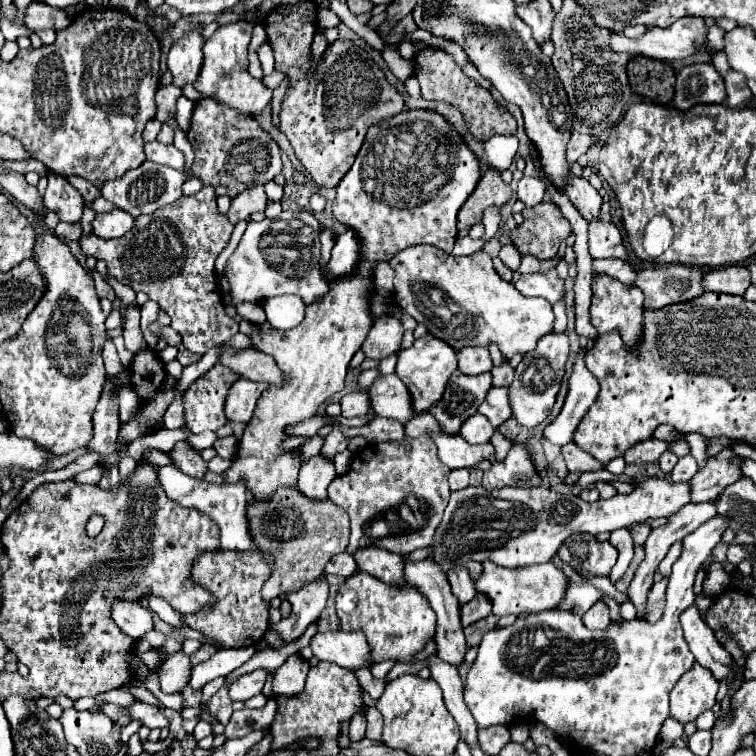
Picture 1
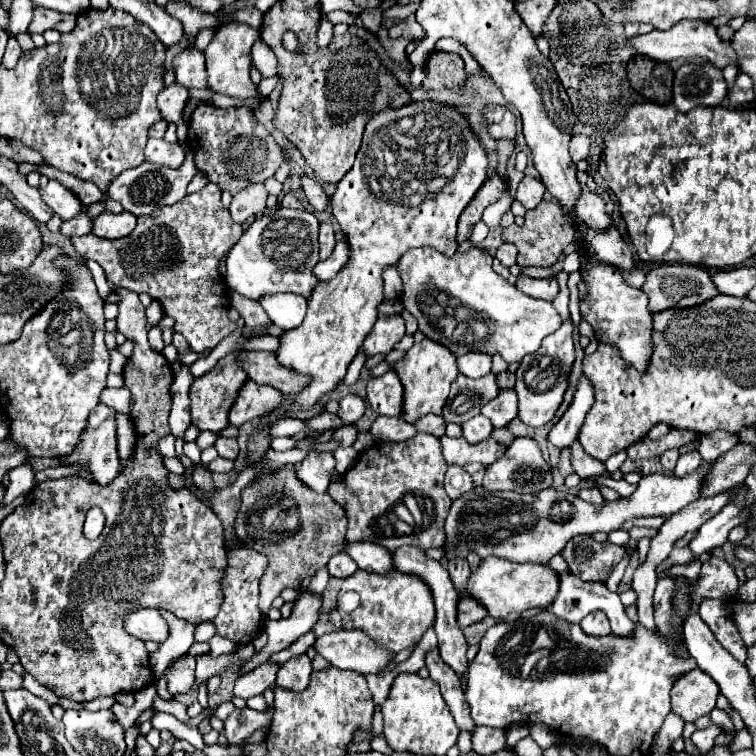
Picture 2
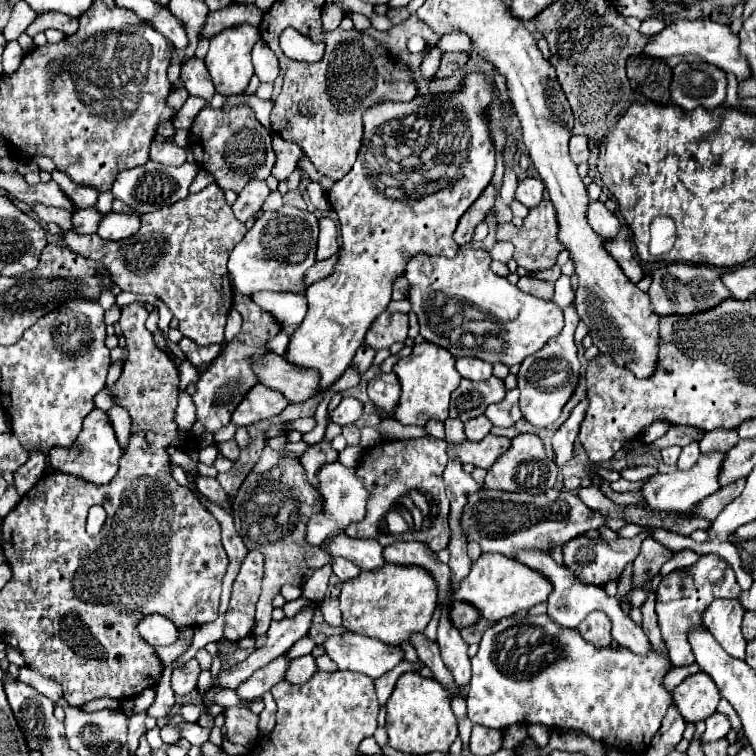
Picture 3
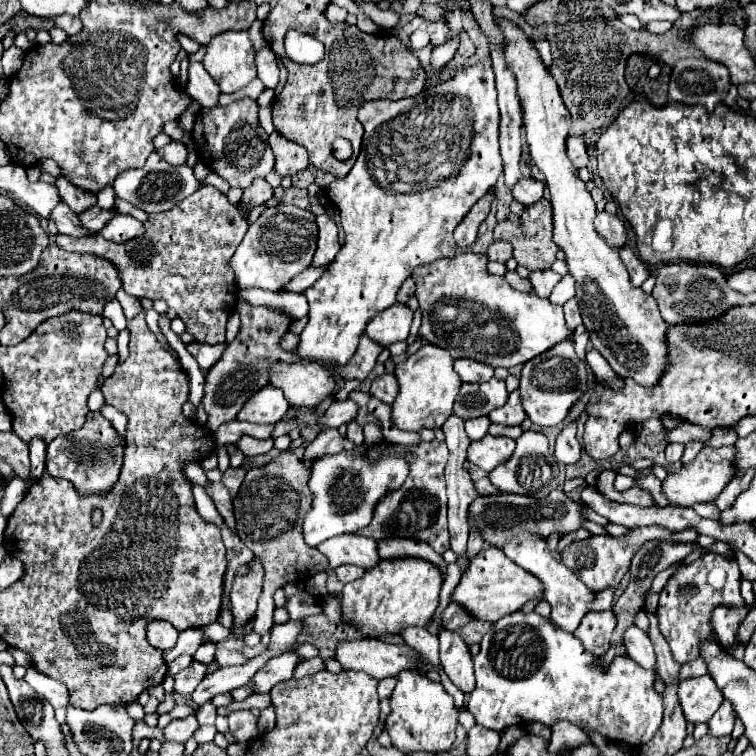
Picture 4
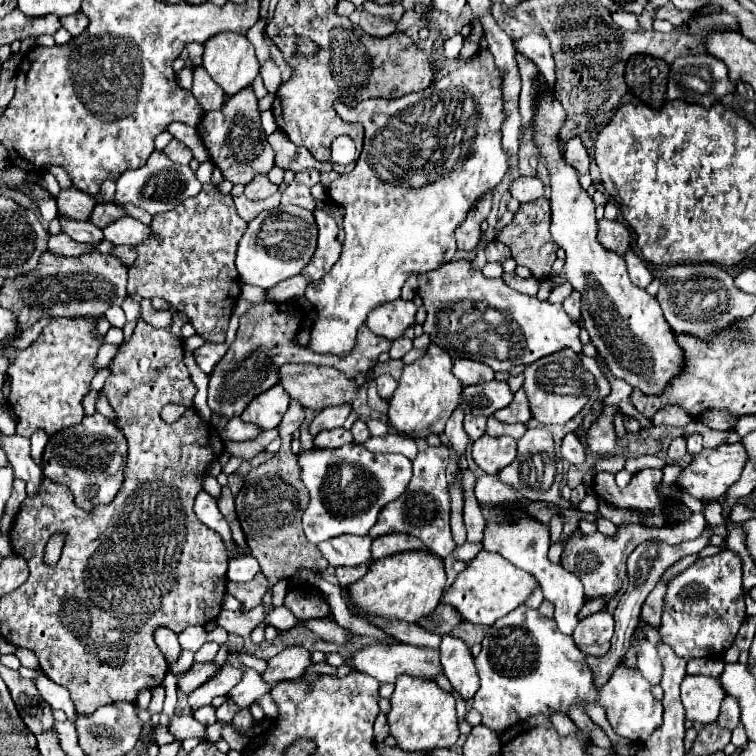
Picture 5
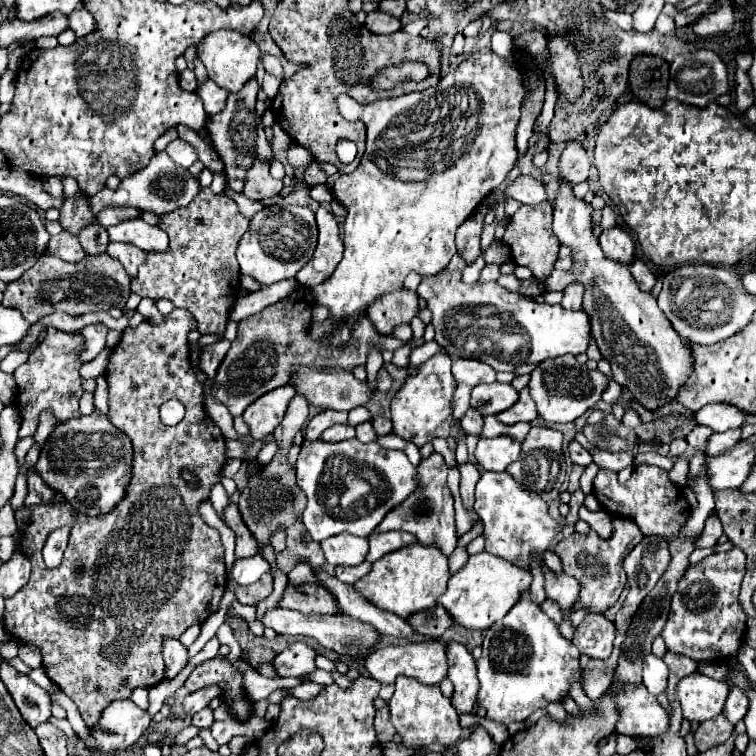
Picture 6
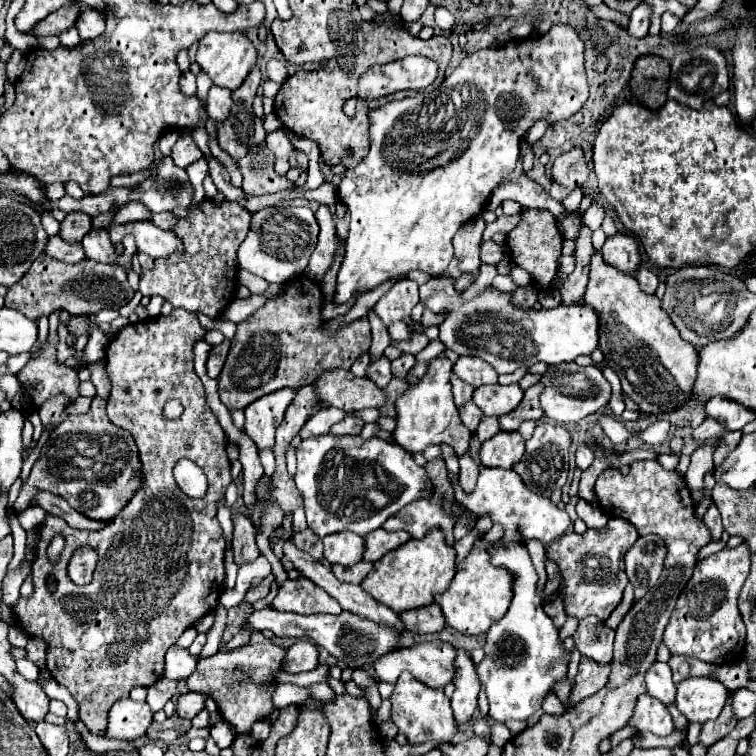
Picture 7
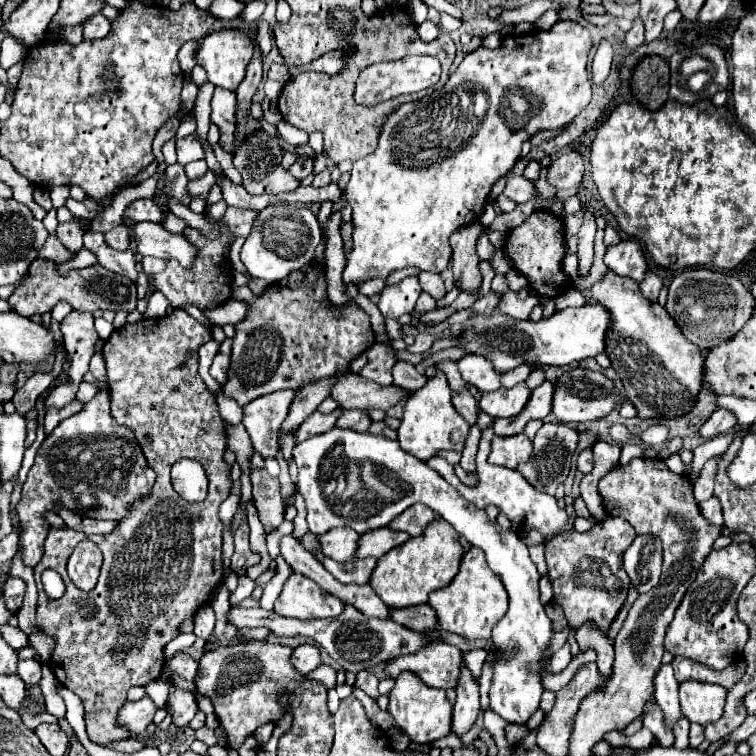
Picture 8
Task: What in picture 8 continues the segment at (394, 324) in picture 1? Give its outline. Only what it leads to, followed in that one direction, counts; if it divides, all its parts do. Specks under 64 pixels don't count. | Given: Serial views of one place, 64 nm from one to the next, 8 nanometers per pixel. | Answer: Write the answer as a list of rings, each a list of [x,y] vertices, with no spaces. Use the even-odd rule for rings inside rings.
[[[416,276],[404,278],[402,282],[382,290],[378,308],[384,318],[398,320],[402,314],[410,314],[414,310],[420,292],[422,292],[422,288],[420,288]]]

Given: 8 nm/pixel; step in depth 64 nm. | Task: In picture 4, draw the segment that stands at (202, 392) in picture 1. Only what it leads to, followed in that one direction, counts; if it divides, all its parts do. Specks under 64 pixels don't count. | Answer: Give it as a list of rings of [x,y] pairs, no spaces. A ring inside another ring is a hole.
[[[238,300],[236,306],[242,326],[238,336],[226,346],[224,356],[206,372],[206,382],[204,382],[204,398],[202,398],[202,408],[208,414],[206,428],[214,432],[220,424],[230,422],[236,418],[238,410],[244,406],[244,402],[262,386],[268,384],[268,368],[282,360],[282,362],[298,362],[300,358],[294,356],[294,352],[284,352],[278,342],[284,336],[284,332],[290,326],[290,320],[282,316],[276,310],[270,308],[258,308],[248,304],[246,300]]]

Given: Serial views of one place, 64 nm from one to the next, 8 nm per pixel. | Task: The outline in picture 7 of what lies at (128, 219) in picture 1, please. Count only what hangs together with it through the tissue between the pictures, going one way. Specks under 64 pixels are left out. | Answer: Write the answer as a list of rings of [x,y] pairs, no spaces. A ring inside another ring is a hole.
[[[128,222],[128,224],[112,224],[108,228],[112,244],[122,242],[126,234],[132,234],[136,238],[136,246],[140,252],[146,252],[152,258],[168,256],[174,250],[182,248],[182,242],[170,232],[154,226],[152,222]]]

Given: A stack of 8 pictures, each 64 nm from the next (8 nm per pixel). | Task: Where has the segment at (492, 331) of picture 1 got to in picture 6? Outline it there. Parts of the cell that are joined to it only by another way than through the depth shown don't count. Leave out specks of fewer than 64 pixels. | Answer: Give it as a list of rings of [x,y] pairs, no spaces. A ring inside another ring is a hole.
[[[446,268],[444,272],[438,272],[436,276],[424,276],[418,286],[418,296],[426,300],[426,306],[432,312],[432,326],[436,330],[434,340],[452,358],[478,358],[478,360],[490,364],[498,372],[512,372],[520,364],[538,364],[546,358],[556,358],[556,356],[562,356],[568,352],[576,356],[576,354],[586,352],[588,342],[590,342],[590,322],[588,322],[586,312],[582,312],[582,310],[570,312],[570,310],[564,310],[560,304],[556,304],[556,306],[550,306],[546,302],[540,304],[530,296],[516,294],[516,292],[502,288],[498,282],[466,284],[462,280],[460,270]],[[480,304],[490,304],[498,312],[506,312],[518,322],[516,334],[522,340],[518,348],[514,346],[514,350],[498,350],[498,348],[484,348],[482,344],[470,346],[470,348],[464,348],[464,344],[458,344],[458,346],[450,344],[450,340],[446,338],[448,318],[452,318],[456,310],[464,310],[464,308],[472,308],[472,306],[480,306]]]

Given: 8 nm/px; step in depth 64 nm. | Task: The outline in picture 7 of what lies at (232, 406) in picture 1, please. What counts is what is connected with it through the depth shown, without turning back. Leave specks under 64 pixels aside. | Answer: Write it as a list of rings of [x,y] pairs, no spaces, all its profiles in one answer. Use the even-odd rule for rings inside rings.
[[[282,388],[280,392],[272,392],[272,396],[262,396],[260,400],[256,400],[256,404],[250,404],[244,410],[246,434],[256,442],[258,448],[274,446],[276,426],[282,422],[284,412],[294,396],[296,390]]]

